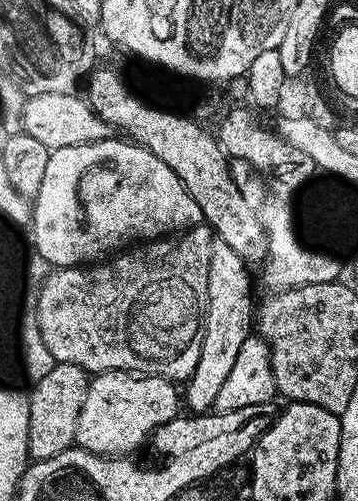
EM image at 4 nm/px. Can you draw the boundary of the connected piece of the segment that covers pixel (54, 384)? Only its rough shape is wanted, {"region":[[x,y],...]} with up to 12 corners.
{"region":[[57,362],[34,380],[27,454],[76,446],[89,372]]}

